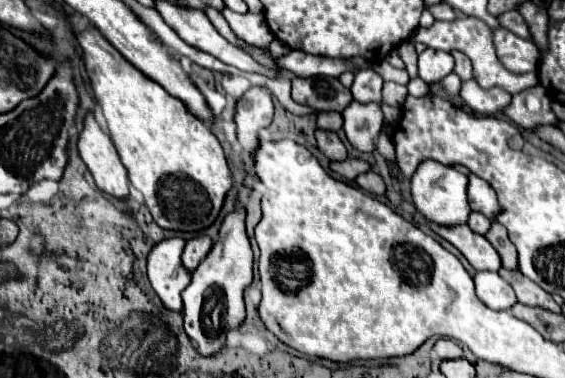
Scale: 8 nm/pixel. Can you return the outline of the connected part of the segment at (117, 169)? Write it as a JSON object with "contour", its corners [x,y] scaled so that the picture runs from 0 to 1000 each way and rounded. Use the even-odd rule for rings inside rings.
{"contour":[[[163,299],[152,310],[138,394],[170,479],[170,495],[212,532],[227,526],[223,442],[216,437],[195,362],[181,352]]]}

